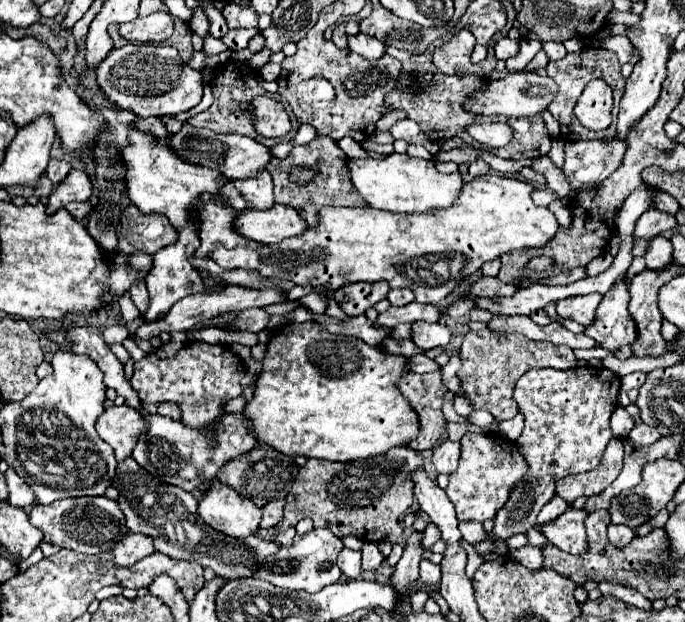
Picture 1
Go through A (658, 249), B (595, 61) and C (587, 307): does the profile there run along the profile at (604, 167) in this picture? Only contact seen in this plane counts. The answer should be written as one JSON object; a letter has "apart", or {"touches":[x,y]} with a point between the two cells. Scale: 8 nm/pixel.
{"A":"apart","B":{"touches":[591,139]},"C":"apart"}

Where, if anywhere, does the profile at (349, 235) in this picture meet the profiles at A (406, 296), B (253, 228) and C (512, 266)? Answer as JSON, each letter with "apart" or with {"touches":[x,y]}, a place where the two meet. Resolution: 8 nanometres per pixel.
{"A":{"touches":[406,288]},"B":{"touches":[284,239]},"C":{"touches":[506,252]}}

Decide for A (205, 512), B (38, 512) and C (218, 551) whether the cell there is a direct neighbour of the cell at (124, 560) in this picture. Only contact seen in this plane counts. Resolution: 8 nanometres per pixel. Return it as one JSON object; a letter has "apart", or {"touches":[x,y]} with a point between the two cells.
{"A":"apart","B":{"touches":[117,541]},"C":{"touches":[146,535]}}

